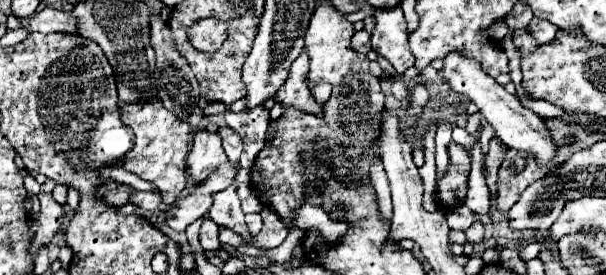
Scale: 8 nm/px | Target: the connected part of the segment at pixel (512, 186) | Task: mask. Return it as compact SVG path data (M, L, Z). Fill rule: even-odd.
M508 149L508 155L498 171L498 197L496 197L496 207L500 213L506 213L516 201L518 201L518 195L530 185L534 183L536 179L544 177L546 169L544 167L538 167L534 157L528 155L528 167L520 173L520 175L512 175L508 171L508 163L512 161L512 157L516 155L516 151Z

